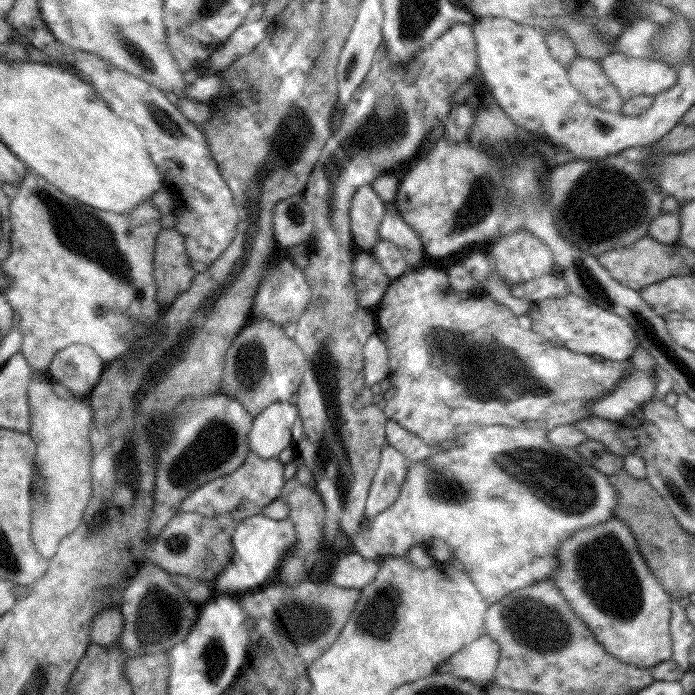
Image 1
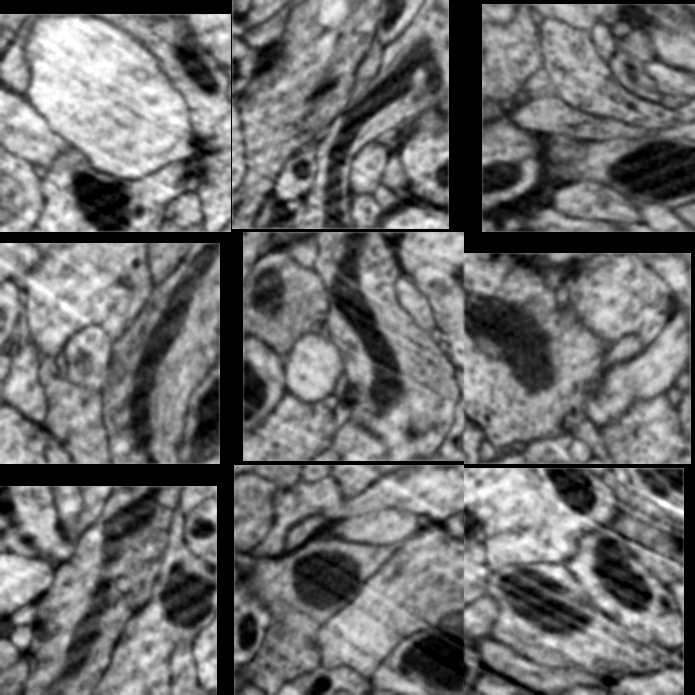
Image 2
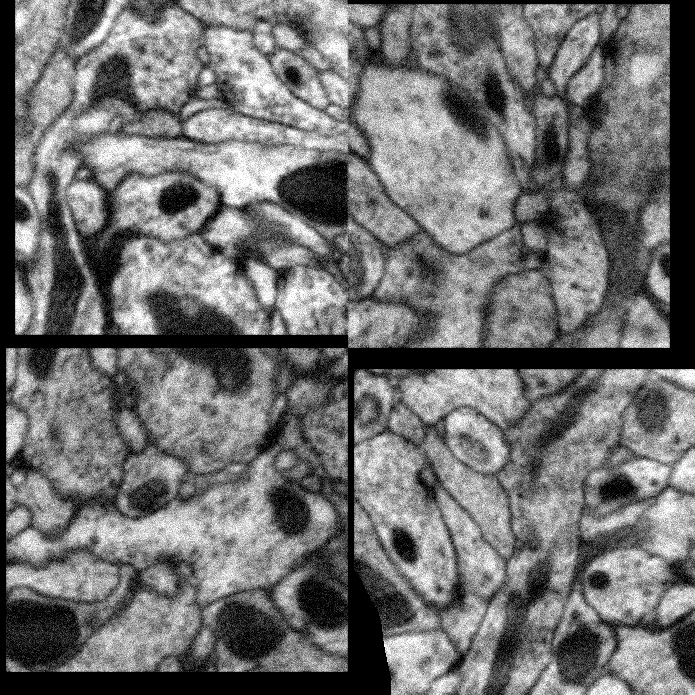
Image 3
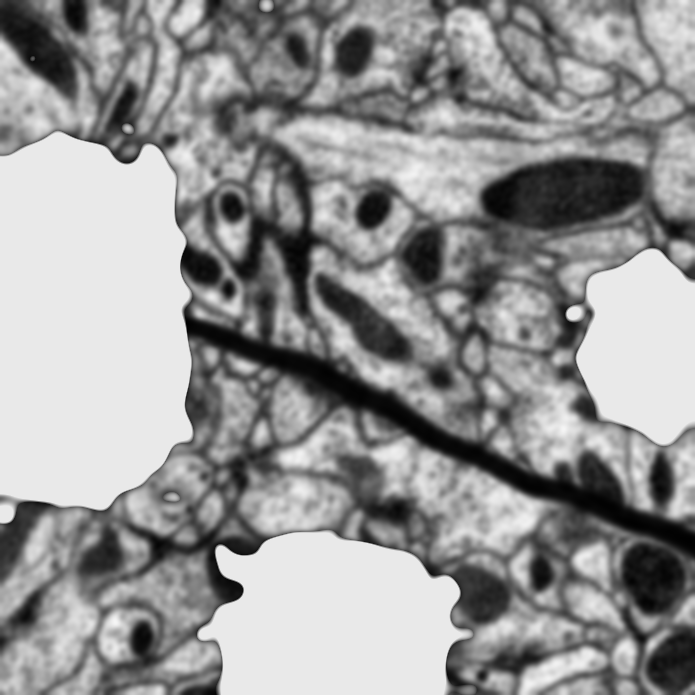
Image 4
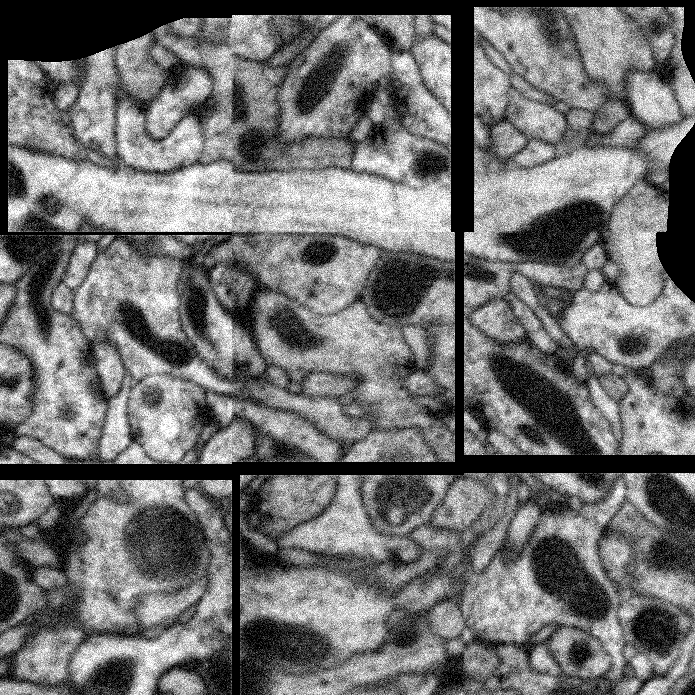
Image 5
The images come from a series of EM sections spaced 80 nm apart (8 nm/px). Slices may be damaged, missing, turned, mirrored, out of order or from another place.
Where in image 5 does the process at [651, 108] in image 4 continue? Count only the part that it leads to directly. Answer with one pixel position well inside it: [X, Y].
[604, 121]

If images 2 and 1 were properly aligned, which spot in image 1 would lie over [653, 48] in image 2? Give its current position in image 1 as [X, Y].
[622, 40]

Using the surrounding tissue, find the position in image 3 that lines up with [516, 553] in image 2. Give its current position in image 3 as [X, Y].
[222, 586]

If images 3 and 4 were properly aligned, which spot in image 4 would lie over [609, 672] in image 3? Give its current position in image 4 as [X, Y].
[136, 586]

